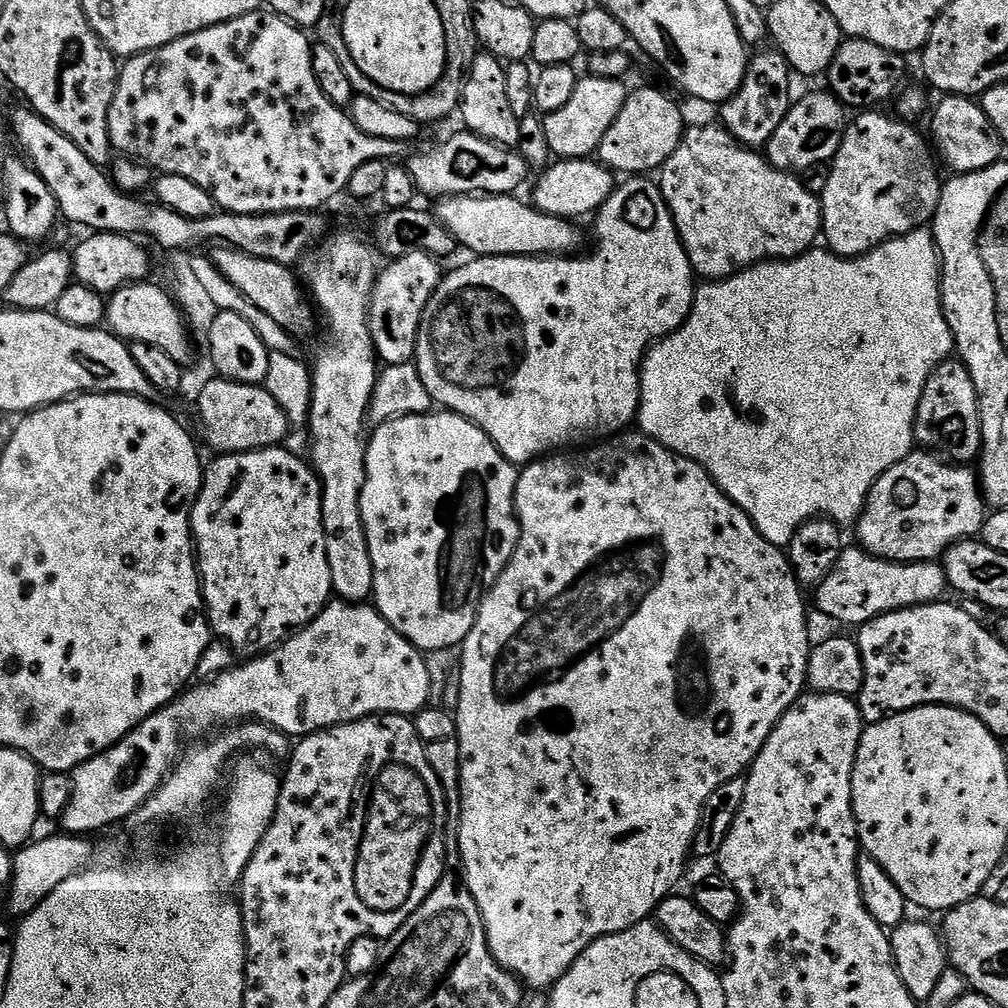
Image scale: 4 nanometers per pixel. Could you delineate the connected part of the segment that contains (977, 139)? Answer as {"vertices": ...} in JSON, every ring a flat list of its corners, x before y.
{"vertices":[[945,95,932,116,932,146,937,159,953,175,974,173,986,169,1000,159,1003,146,1000,135,990,125,990,120,971,97]]}

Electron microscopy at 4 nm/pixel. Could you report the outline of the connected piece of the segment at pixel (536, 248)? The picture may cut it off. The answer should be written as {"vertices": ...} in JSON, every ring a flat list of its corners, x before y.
{"vertices":[[515,195,507,196,446,196,434,208,441,226,456,239,461,249,469,248,472,254,482,256,564,256,581,251,580,232,570,220,563,220,537,210,531,203,523,204]]}

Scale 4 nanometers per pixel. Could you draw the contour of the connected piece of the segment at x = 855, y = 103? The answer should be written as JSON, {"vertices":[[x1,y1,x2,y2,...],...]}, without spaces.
{"vertices":[[841,39,838,54,834,54,834,62,830,62,826,73,826,81,828,80,829,84,827,87,832,95,849,109,875,109,883,100,891,101,905,83,904,60,901,53,886,50,869,40]]}

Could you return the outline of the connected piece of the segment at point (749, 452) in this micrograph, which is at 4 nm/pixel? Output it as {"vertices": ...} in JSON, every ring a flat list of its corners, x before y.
{"vertices":[[927,227,915,228,913,232,907,232,904,236,896,236,893,240,888,240,884,244,878,245,872,251,867,252,865,256,837,256,834,252,827,250,813,250,804,252,796,257,795,260,769,260,763,264,754,264,750,268,744,268,741,272,735,272,733,276,727,276,725,280,714,280,704,282,697,287,695,296,692,297,692,309,690,314,685,318,684,325,676,332,672,332,663,340,657,340,647,352,644,353,644,359,640,365,640,411,638,413,638,428,644,435,649,436,651,440,657,440,662,446,669,448,671,452,677,452,679,456,689,456,695,464,702,466,708,471,708,477,733,500,736,505,744,511,754,522,758,534,766,538,766,542,777,546,787,546,794,538,794,534,801,528,807,520,813,518,823,518,826,520,835,520,841,526,851,525,859,520,860,511,863,510,864,504,868,501,868,492,898,462,902,462,908,455,914,451,914,437,912,430,916,421,916,411,918,402,922,398,922,390,930,378,930,374,940,363,949,359,954,352,954,341,952,331,944,317,944,310,940,306,940,254,936,251,936,239,932,236]]}

